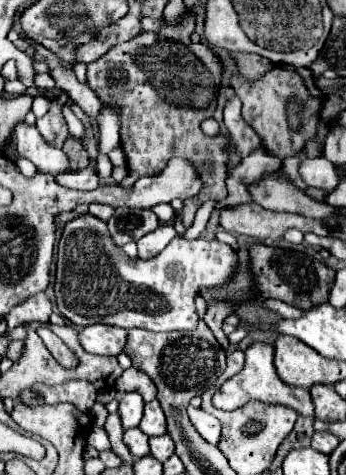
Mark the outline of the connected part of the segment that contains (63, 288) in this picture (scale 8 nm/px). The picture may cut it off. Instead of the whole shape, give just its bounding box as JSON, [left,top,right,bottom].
[55,215,237,331]

